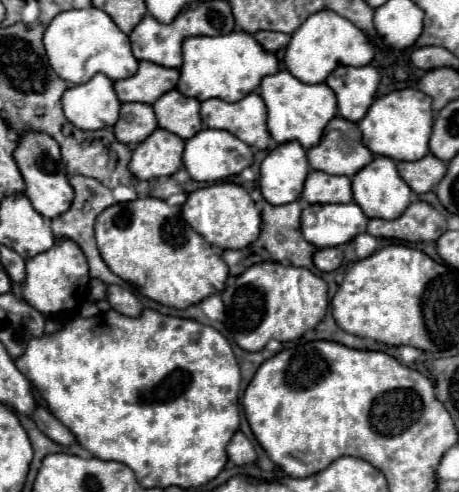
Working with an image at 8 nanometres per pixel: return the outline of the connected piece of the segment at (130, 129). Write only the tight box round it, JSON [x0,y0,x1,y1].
[113,104,157,144]

